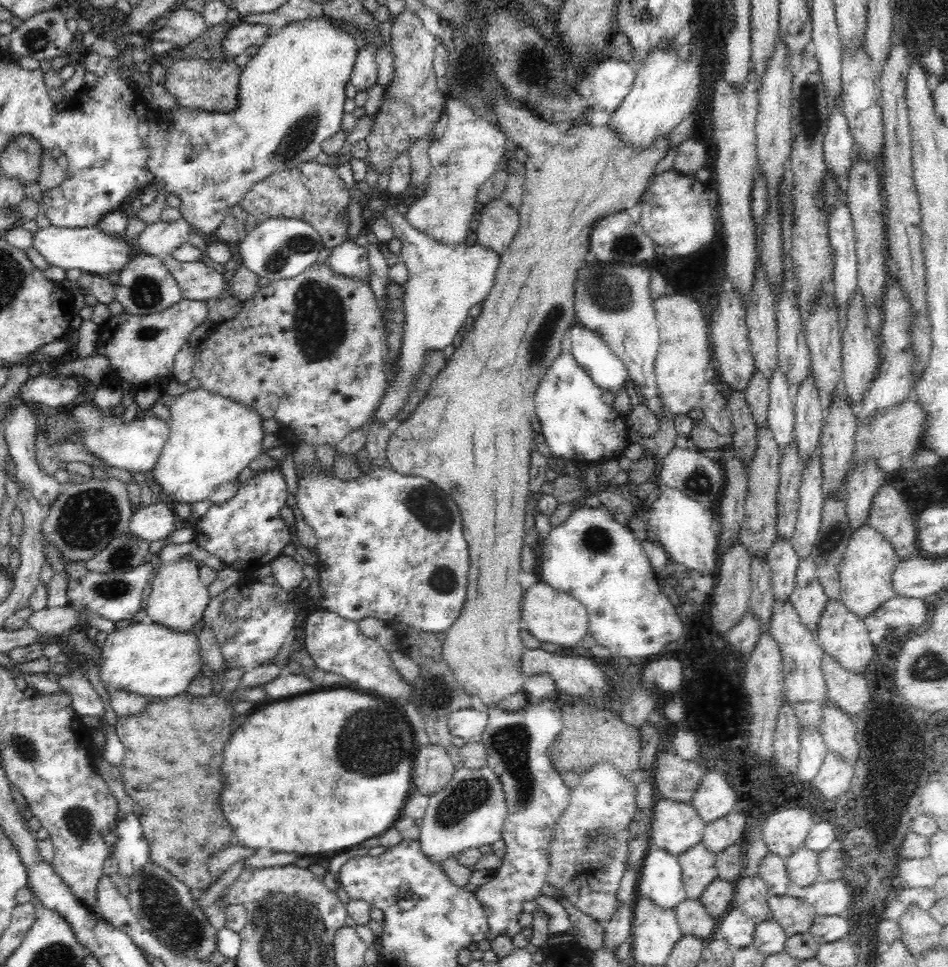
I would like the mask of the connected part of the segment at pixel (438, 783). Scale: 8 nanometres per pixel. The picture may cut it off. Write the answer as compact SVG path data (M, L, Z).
M434 744L417 746L412 770L413 790L430 796L447 786L456 770L449 755L446 749Z

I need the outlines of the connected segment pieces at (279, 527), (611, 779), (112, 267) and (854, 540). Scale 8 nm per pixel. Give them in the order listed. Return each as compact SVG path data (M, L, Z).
M280 469L254 473L246 483L239 484L234 497L223 504L212 503L194 523L195 541L200 548L220 558L226 567L252 574L265 564L270 565L292 542L292 529L280 517L286 496L286 480Z
M614 762L594 763L584 772L575 788L570 790L568 808L562 812L553 829L550 849L550 866L546 873L546 883L558 891L559 897L566 899L572 906L591 916L598 922L608 922L616 910L616 898L621 880L626 870L628 844L630 840L629 826L634 821L637 811L637 787L623 776Z
M50 225L42 227L34 233L32 246L46 259L47 263L64 270L78 269L82 273L94 275L106 275L121 272L127 263L140 257L144 251L140 251L134 241L126 241L126 237L120 237L118 233L108 234L98 227L60 228Z
M860 526L852 532L839 567L839 600L860 620L872 616L890 598L896 597L892 589L892 572L898 562L894 547L875 528Z

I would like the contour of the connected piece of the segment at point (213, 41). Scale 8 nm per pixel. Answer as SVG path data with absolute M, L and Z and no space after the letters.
M224 21L220 24L209 26L198 38L192 40L192 42L173 46L167 53L160 57L158 63L162 65L163 68L166 68L170 67L174 62L182 61L183 58L204 58L206 61L226 61L227 59L234 60L234 58L224 57L224 53L222 53L222 45L220 45L220 42L226 38L228 30L230 30L234 24L234 22L230 23L228 21Z

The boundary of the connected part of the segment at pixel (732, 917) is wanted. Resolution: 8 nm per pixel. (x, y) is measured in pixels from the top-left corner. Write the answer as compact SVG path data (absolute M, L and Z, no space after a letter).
M730 908L717 920L717 926L711 938L726 941L740 949L750 947L753 944L756 925L757 923L740 909Z

